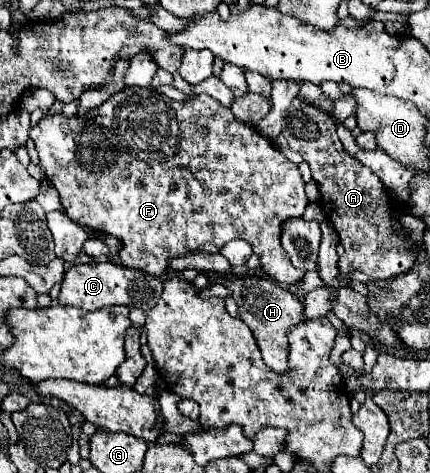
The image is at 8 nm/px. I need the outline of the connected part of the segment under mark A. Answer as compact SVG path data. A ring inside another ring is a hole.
M294 99L286 111L282 135L288 139L288 145L292 147L292 151L296 151L304 157L304 161L312 169L312 179L318 183L320 205L324 209L324 215L328 215L328 219L332 221L334 229L340 235L340 245L344 247L344 255L338 261L340 271L344 275L350 275L352 269L358 269L372 279L388 279L388 277L396 277L396 275L408 271L414 265L414 255L408 255L404 251L402 235L396 235L390 229L390 197L384 191L384 185L376 177L376 173L372 169L366 169L366 165L362 165L360 161L356 161L354 157L350 157L346 153L346 149L342 147L342 143L336 135L334 119L326 111L322 111L314 105L308 105L302 99Z

